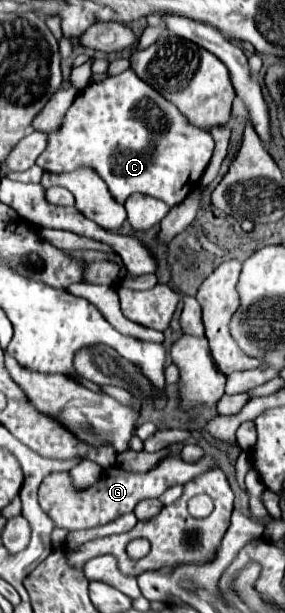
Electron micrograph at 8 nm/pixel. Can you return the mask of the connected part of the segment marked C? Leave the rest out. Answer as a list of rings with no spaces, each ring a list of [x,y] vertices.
[[[127,69],[81,89],[65,113],[63,125],[47,133],[47,147],[37,157],[37,165],[49,173],[91,167],[107,183],[117,203],[125,203],[131,193],[143,193],[173,207],[195,189],[211,155],[211,135],[189,125],[175,105],[169,105],[169,101]]]

